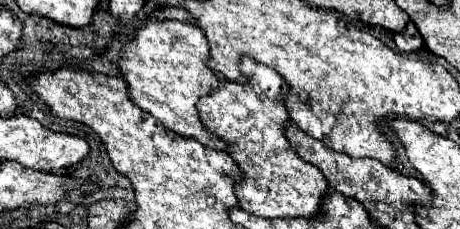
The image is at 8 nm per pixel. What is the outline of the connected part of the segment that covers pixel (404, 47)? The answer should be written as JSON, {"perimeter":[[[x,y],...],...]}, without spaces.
{"perimeter":[[[409,23],[409,25],[405,25],[403,31],[395,33],[395,43],[401,51],[417,51],[423,45],[423,37],[419,35],[417,27],[413,23]]]}

